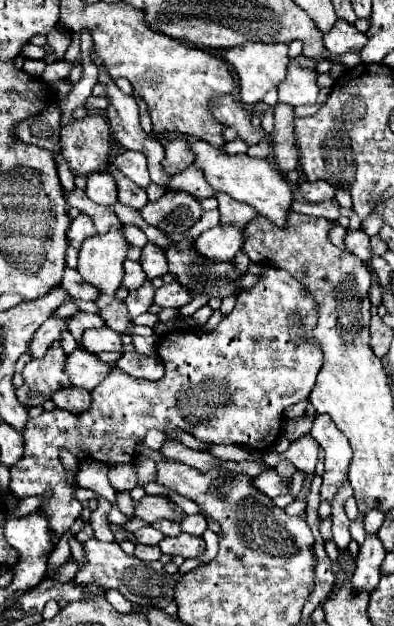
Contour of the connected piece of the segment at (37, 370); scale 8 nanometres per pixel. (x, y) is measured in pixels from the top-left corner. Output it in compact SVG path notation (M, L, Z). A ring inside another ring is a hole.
M55 340L41 360L27 362L23 370L25 384L23 388L17 388L17 392L19 390L29 392L27 396L33 396L33 400L37 400L37 406L39 406L39 400L51 398L51 392L71 386L63 366L65 366L65 352L61 344Z

